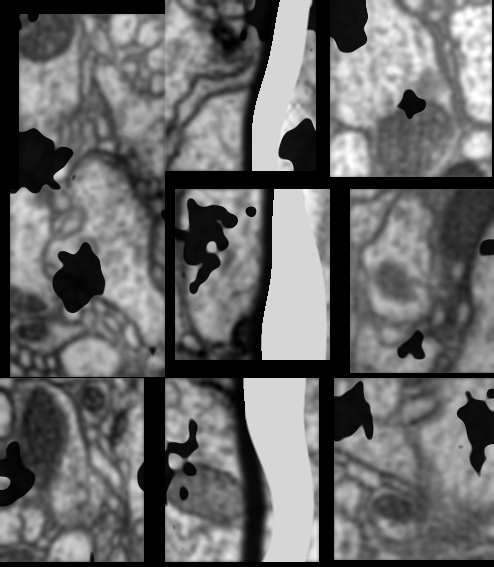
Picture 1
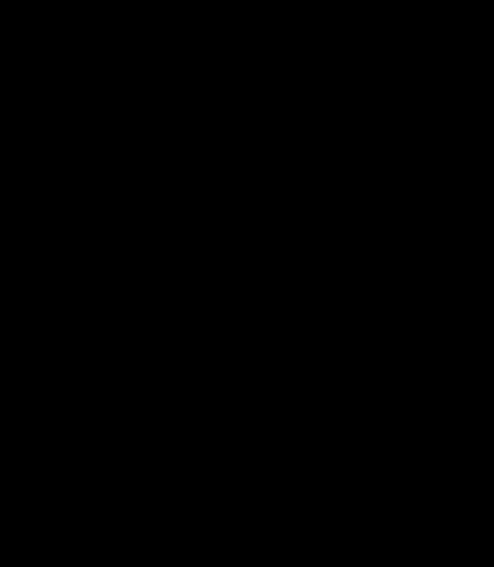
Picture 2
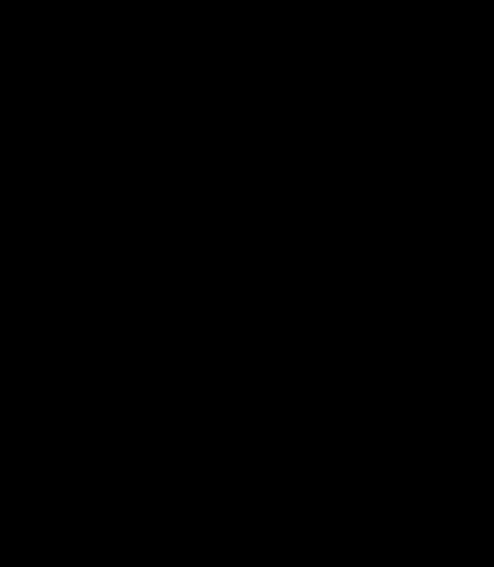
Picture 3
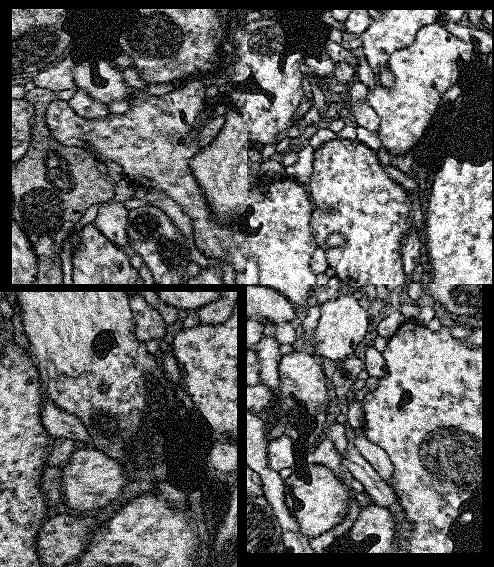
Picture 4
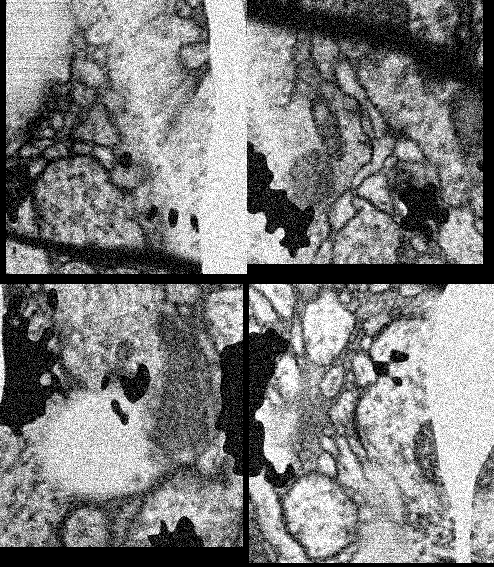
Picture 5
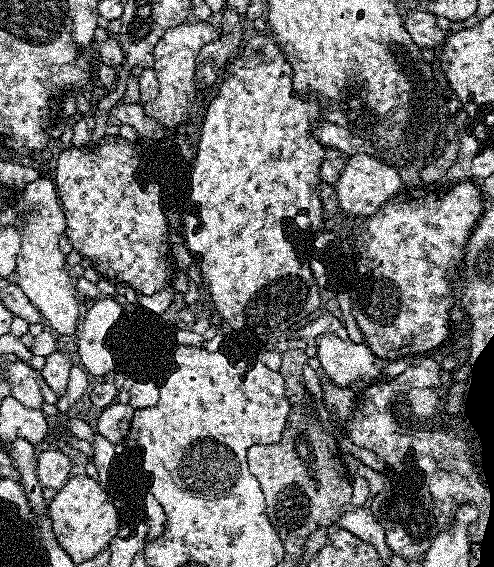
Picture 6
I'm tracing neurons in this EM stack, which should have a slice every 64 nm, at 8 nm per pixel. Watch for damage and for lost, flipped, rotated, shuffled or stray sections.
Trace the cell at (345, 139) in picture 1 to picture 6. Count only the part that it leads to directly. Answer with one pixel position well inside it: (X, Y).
(367, 184)

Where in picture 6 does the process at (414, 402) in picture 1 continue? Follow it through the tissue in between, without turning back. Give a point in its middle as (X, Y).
(456, 397)

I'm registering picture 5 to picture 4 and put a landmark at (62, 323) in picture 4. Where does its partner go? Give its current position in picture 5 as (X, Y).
(86, 293)

